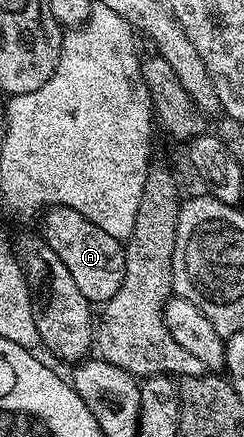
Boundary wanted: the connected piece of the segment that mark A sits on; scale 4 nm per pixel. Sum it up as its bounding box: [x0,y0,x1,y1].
[42,206,124,304]

